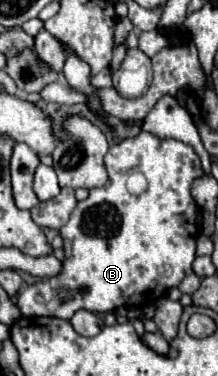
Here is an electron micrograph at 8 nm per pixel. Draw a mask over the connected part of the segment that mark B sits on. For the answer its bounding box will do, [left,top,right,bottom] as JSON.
[16,132,202,320]

